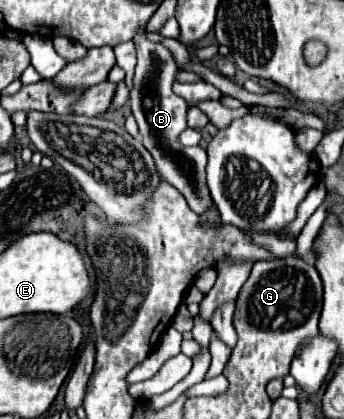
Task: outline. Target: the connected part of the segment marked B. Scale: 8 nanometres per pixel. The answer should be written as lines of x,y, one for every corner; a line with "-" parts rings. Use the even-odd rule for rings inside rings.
142,29
132,37
132,41
136,45
138,63
132,79
130,105
140,127
142,143
154,157
156,167
166,177
166,181
186,197
194,213
202,213
212,205
212,199
206,187
206,173
204,173
206,151
202,147
182,147
178,143
178,135
188,127
186,125
188,105
182,97
178,97
172,91
172,85
176,83
176,73
178,73
174,57
170,49
166,49
162,43
152,43
146,37
146,31

